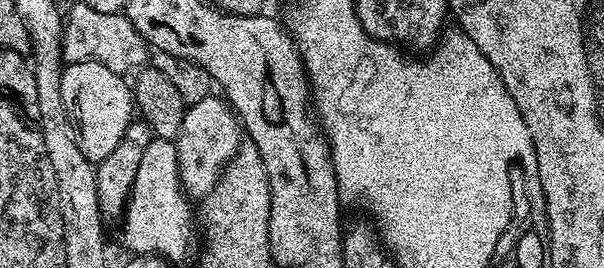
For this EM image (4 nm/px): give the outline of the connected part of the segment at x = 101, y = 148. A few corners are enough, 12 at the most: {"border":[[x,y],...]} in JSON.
{"border":[[65,64],[62,107],[82,155],[106,159],[134,119],[129,82]]}

